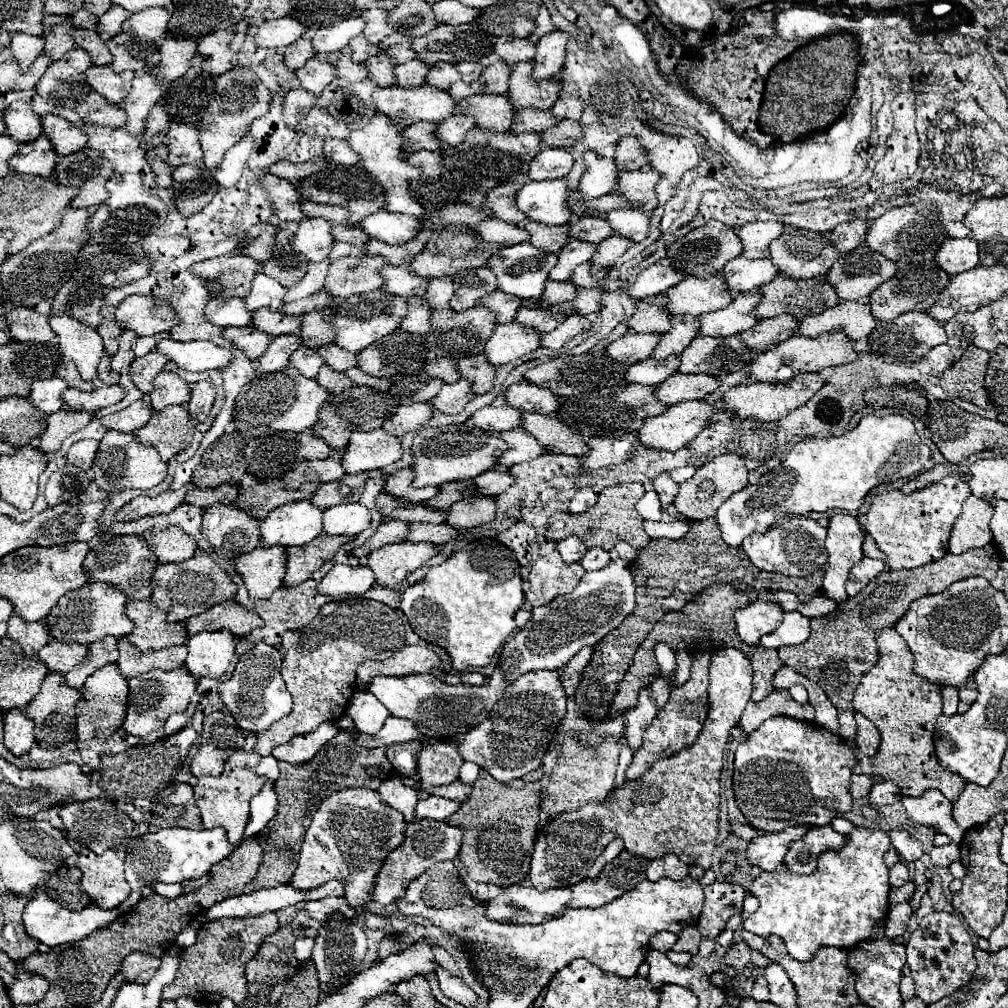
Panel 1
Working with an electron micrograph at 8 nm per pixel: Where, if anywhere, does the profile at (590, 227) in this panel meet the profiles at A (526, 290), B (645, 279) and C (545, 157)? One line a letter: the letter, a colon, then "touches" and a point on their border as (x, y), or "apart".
A: apart
B: apart
C: apart

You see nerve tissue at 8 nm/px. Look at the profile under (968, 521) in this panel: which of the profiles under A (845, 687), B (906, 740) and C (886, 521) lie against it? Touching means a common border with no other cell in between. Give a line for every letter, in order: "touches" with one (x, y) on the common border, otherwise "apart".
A: touches (969, 549)
B: apart
C: touches (954, 522)

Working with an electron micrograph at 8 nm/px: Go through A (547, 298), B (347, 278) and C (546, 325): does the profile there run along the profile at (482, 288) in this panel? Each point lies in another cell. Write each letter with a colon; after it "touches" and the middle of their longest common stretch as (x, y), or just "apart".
A: apart
B: apart
C: apart

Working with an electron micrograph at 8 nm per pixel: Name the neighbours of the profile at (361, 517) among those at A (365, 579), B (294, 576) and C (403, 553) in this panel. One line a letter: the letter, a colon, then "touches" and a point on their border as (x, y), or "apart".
A: apart
B: touches (337, 534)
C: apart

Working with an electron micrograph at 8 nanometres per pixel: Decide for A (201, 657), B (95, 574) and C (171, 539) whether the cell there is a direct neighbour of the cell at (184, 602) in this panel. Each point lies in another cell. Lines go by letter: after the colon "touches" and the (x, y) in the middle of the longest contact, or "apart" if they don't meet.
A: apart
B: touches (150, 581)
C: touches (180, 562)

